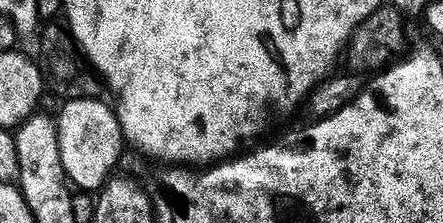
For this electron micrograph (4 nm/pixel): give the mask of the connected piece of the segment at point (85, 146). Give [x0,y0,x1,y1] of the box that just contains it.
[56,98,123,193]

